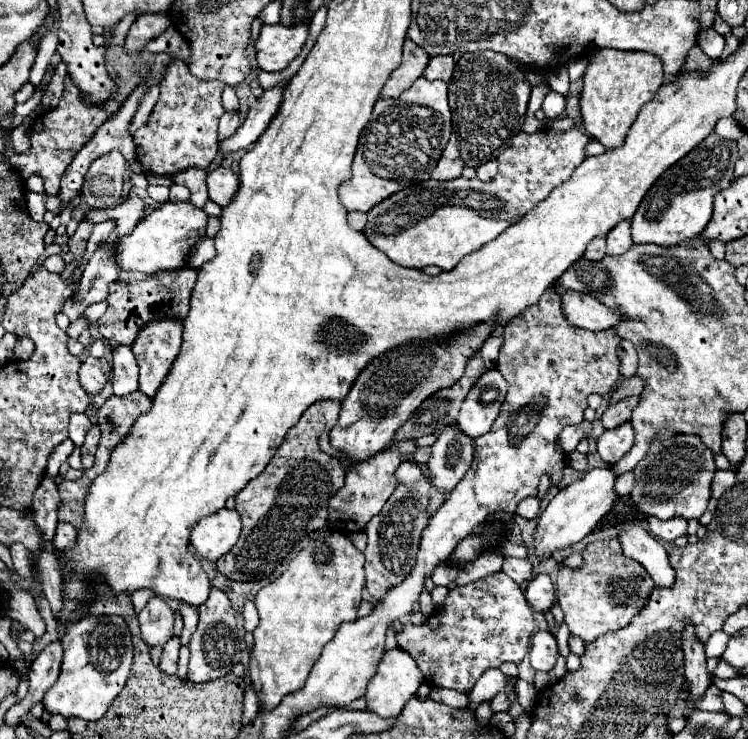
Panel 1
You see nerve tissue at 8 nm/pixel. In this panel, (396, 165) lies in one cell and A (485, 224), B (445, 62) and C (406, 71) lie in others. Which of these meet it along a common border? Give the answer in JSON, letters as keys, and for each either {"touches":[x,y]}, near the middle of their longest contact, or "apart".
{"A":{"touches":[397,192]},"B":{"touches":[434,80]},"C":{"touches":[404,91]}}

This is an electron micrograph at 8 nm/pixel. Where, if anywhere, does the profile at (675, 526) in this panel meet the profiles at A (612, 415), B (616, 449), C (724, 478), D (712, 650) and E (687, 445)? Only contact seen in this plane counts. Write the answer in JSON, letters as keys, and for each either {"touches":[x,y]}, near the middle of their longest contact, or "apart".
{"A":"apart","B":"apart","C":"apart","D":"apart","E":{"touches":[667,518]}}

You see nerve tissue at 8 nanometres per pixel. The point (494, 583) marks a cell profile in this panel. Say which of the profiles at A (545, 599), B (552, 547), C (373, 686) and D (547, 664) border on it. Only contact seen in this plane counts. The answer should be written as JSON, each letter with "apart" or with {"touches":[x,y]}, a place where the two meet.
{"A":{"touches":[527,601]},"B":"apart","C":{"touches":[414,660]},"D":{"touches":[530,641]}}

